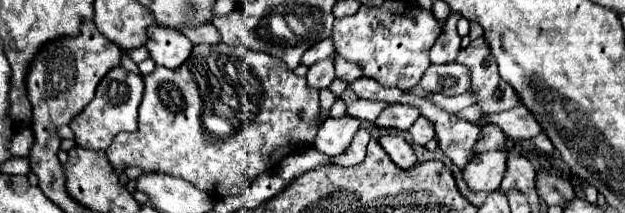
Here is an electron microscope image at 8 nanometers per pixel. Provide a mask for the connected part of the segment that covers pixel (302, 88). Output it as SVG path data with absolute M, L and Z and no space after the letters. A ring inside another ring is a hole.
M199 43L191 49L191 55L181 67L155 67L153 73L143 77L143 83L145 91L139 105L139 127L133 133L121 133L113 137L111 145L105 151L109 161L115 169L119 169L121 165L131 165L141 167L147 173L161 171L181 177L213 197L227 195L233 185L251 183L259 173L273 169L279 159L279 151L287 151L289 155L291 151L297 151L297 145L311 145L319 129L319 125L315 123L319 113L319 91L311 91L305 77L297 77L293 71L287 71L283 59L261 51L251 51L243 45L229 47L225 43ZM213 95L231 95L231 99L237 99L237 107L233 111L235 131L227 137L213 137L203 127L203 111L207 111L213 103Z

